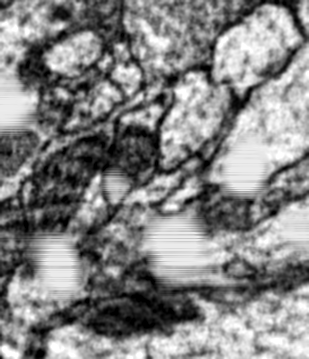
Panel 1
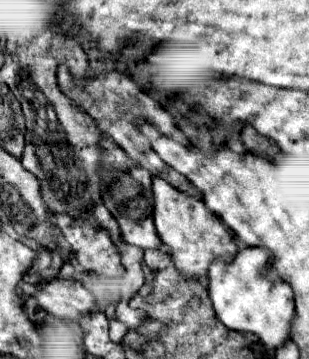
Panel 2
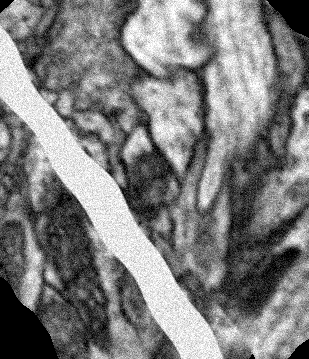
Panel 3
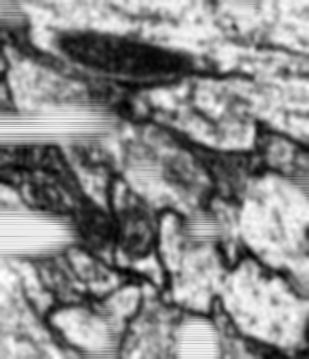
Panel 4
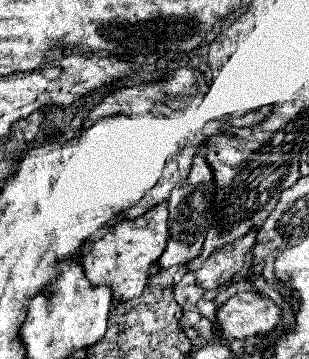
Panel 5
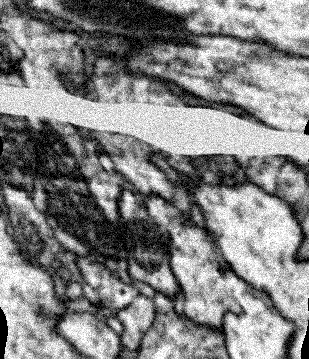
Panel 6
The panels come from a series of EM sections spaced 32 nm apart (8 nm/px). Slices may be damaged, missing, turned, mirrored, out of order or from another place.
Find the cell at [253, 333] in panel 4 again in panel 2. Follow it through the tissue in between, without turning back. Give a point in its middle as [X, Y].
[245, 298]

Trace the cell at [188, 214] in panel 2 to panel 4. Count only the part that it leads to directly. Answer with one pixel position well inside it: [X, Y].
[198, 274]

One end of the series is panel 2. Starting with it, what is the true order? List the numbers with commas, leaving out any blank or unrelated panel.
2, 3, 5, 1, 6, 4

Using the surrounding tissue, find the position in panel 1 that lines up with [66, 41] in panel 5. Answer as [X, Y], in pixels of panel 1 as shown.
[229, 302]

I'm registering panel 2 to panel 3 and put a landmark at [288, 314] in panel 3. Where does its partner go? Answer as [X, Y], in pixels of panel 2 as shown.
[146, 7]

